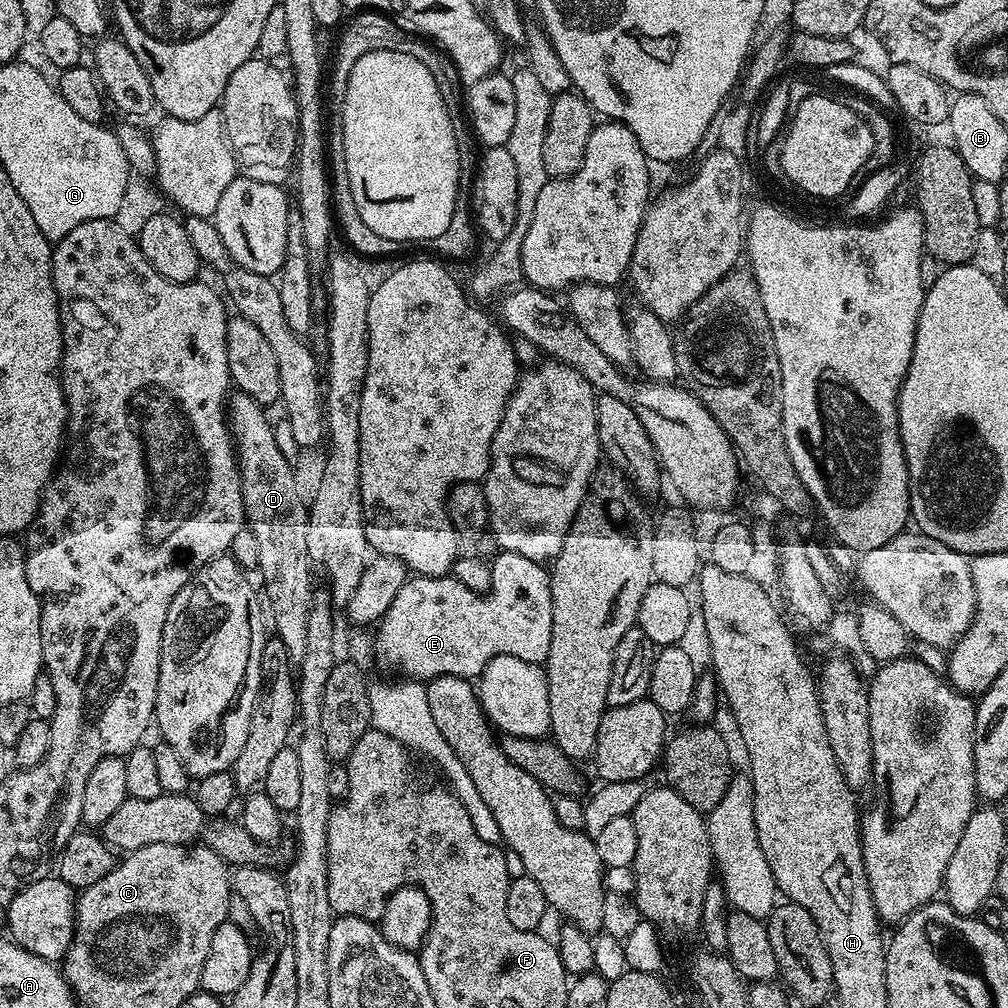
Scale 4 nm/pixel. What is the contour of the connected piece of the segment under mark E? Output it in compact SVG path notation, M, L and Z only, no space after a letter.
M501 551L500 557L496 561L491 561L492 569L492 588L483 594L470 590L462 581L449 574L446 576L418 576L413 575L408 578L398 594L395 595L393 602L390 603L389 609L378 621L380 633L374 636L374 652L388 668L400 672L401 677L427 682L435 676L462 676L465 678L478 678L484 672L484 667L494 658L499 656L513 656L522 658L522 662L543 665L550 654L550 634L552 633L552 595L550 594L550 572L547 567L539 560L522 558L522 554Z

